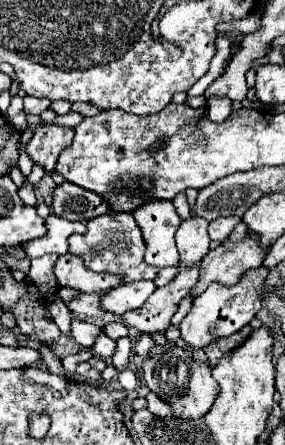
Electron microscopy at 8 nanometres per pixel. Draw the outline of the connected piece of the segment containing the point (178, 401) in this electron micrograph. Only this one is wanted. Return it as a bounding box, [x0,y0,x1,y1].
[143,346,219,420]

